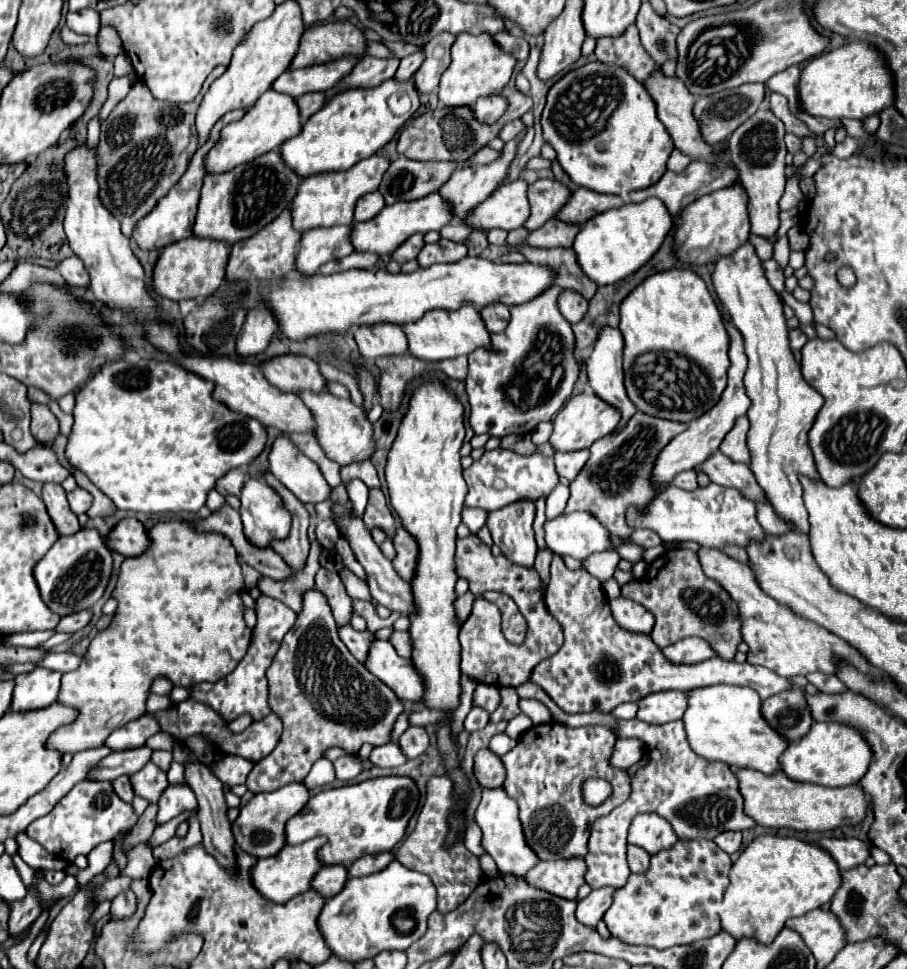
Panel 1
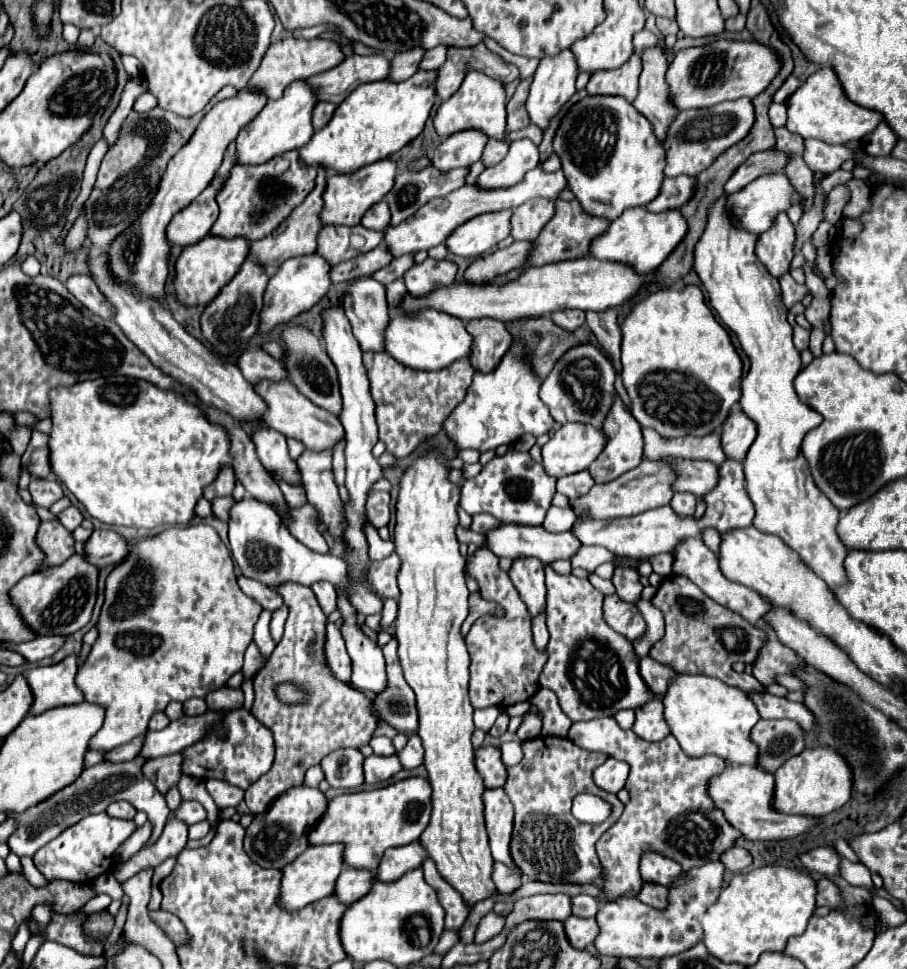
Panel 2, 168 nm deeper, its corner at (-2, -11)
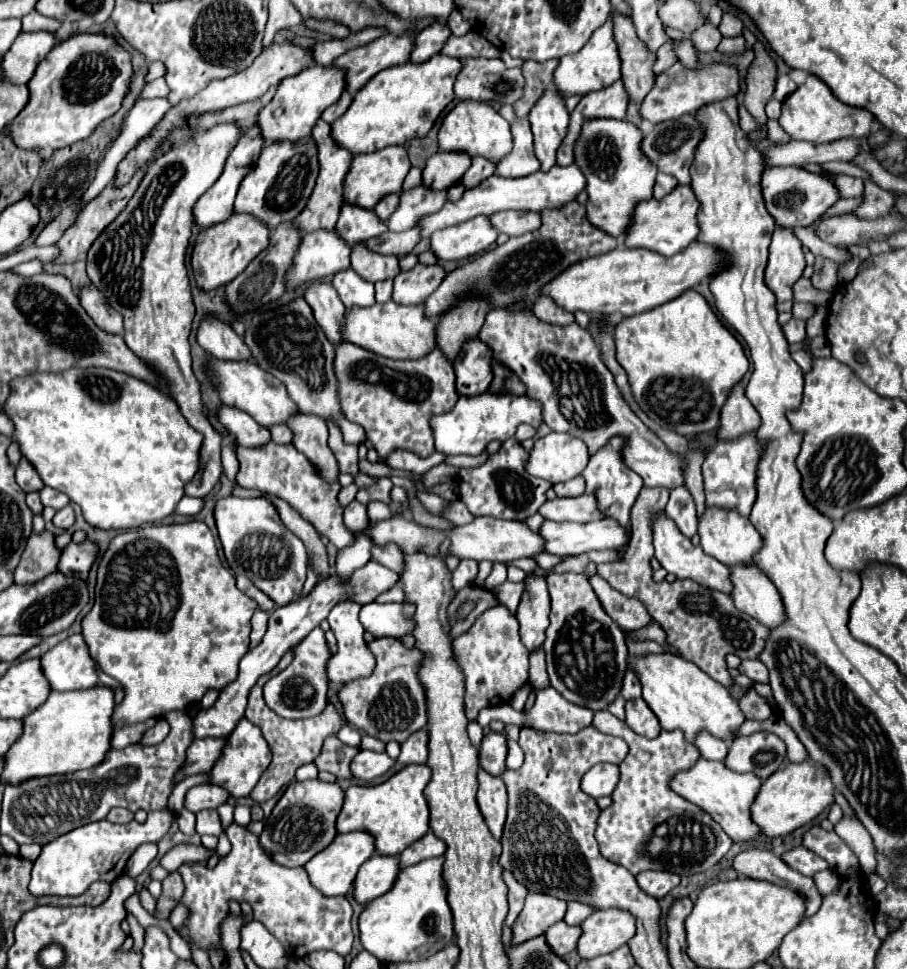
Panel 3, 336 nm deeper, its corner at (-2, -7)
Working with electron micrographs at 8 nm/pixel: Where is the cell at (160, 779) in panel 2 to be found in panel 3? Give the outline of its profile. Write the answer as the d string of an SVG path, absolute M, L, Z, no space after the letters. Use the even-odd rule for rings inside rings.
M194 739L192 745L186 749L184 765L180 765L180 769L176 771L176 783L204 769L210 769L212 761L220 757L220 749L224 747L224 741L226 739Z

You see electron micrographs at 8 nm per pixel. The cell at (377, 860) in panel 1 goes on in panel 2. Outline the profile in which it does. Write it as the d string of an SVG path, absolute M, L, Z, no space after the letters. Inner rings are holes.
M420 841L404 845L404 847L388 849L382 863L380 863L380 867L378 867L376 879L384 881L384 883L394 881L400 875L404 875L408 869L420 867L424 859L428 859L428 851L422 847Z

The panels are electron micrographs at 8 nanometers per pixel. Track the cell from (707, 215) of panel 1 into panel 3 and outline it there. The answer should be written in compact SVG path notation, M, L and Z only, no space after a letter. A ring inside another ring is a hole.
M766 167L762 173L762 197L766 211L772 213L776 225L780 227L808 227L814 219L818 219L832 203L838 201L838 191L832 183L816 173L808 173L806 169L796 167Z

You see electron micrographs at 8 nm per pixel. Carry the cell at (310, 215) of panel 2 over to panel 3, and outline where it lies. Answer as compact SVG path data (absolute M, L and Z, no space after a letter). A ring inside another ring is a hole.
M318 121L312 129L312 137L318 145L318 161L320 161L320 175L316 179L316 187L306 203L306 207L302 209L302 213L294 219L294 225L304 231L304 233L312 233L312 231L320 231L320 229L334 229L340 205L344 201L340 201L340 181L344 179L344 173L348 171L348 161L352 159L352 155L338 147L332 139L330 139L330 125L326 121Z

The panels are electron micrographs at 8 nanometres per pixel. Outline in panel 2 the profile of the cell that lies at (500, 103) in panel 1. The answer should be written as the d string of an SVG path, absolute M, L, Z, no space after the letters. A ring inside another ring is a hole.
M474 129L460 131L444 139L436 149L432 149L428 159L442 173L458 169L458 167L470 167L472 163L480 159L486 141L488 137L480 131L474 131Z

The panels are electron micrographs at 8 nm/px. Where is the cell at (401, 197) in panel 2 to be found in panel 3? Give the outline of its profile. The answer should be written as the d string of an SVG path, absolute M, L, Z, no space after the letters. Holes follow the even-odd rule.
M424 183L402 191L400 205L388 219L388 229L390 231L412 229L422 215L434 213L436 209L440 209L440 205L446 203L446 193L448 193L448 189L436 191L436 189L426 187Z

